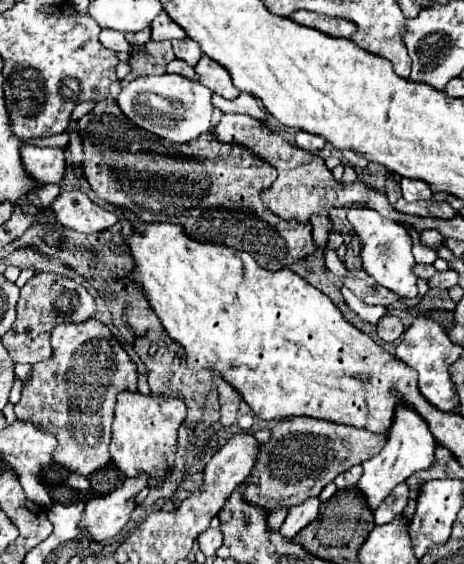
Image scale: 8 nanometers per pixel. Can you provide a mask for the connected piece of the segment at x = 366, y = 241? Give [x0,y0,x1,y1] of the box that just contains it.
[348,207,418,297]

